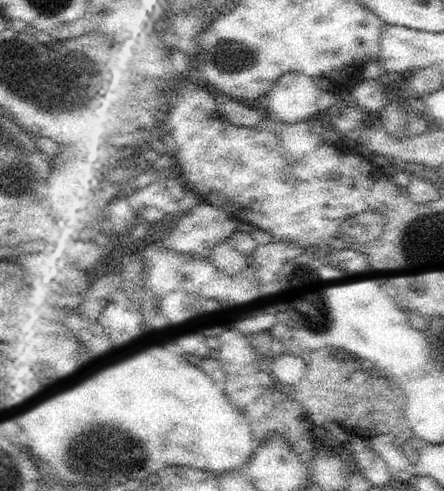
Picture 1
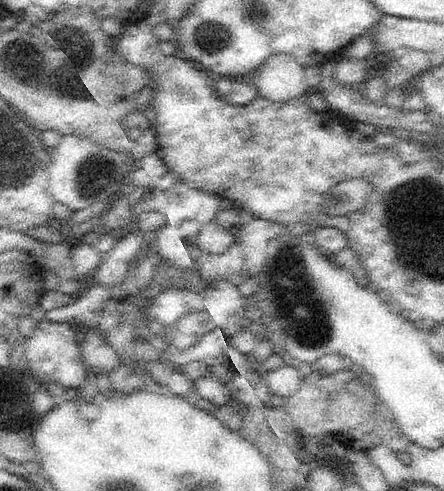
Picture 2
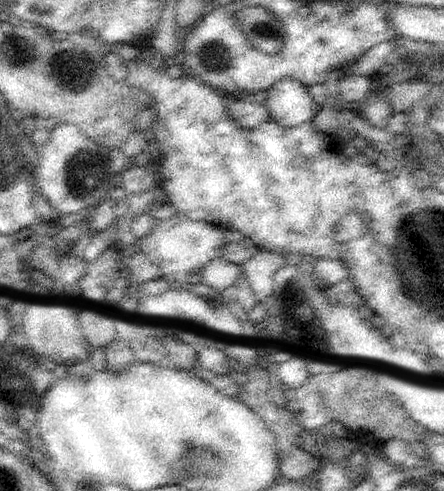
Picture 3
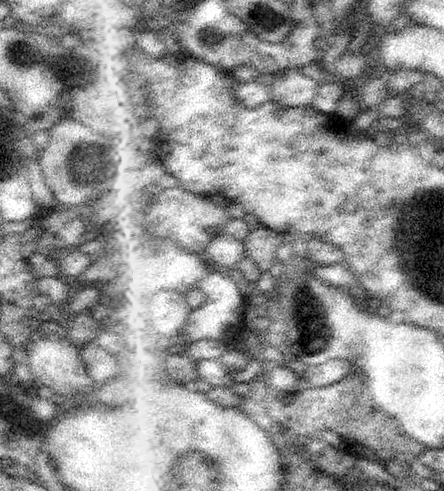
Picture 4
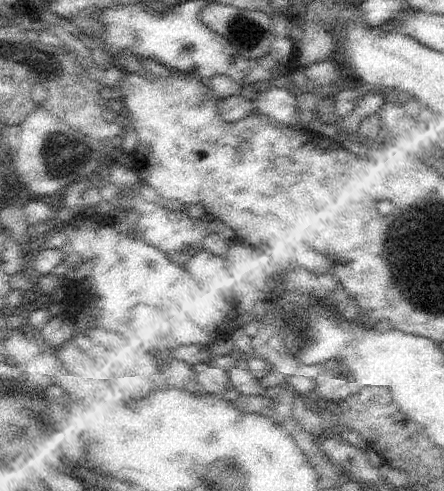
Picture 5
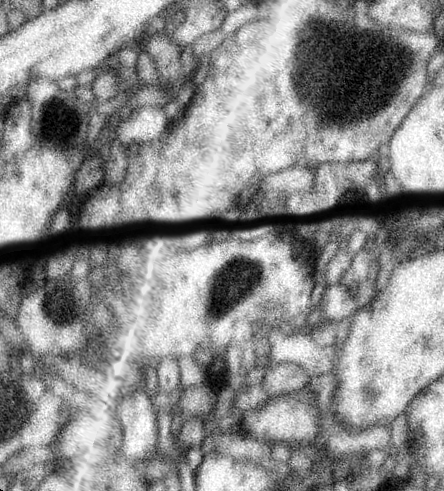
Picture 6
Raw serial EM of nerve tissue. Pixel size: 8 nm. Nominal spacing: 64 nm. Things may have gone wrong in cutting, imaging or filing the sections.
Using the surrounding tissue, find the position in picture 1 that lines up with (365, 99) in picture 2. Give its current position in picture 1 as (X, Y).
(381, 125)

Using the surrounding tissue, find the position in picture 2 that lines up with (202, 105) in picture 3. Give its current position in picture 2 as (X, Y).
(196, 82)

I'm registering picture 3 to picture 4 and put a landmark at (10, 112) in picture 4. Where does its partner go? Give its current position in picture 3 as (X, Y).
(6, 112)

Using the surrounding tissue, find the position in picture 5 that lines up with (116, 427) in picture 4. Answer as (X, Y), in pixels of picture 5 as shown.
(135, 414)

